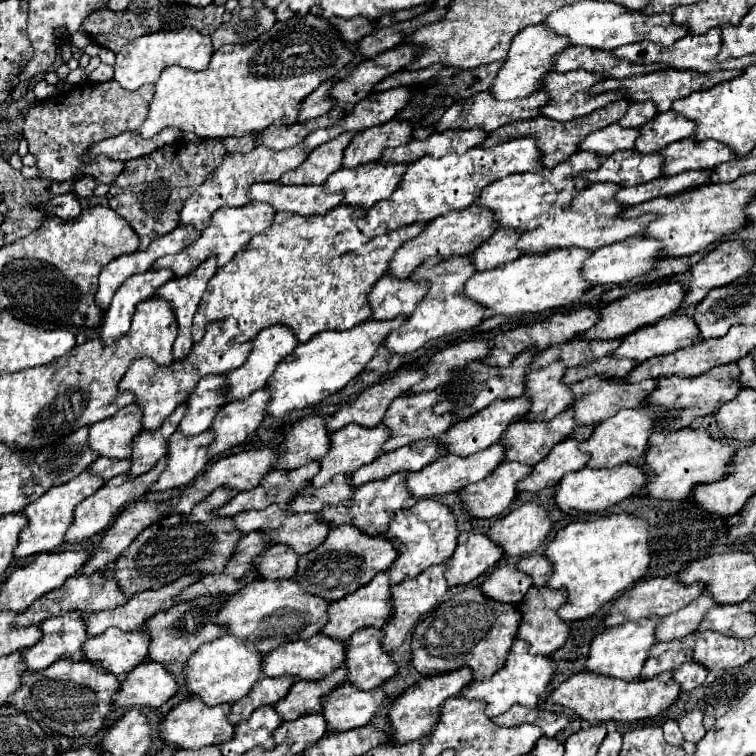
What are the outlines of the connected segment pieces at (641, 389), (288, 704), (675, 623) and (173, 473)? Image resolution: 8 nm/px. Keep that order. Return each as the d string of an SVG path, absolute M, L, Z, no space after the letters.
M602 376L586 378L570 386L576 398L570 408L574 408L574 418L578 426L596 426L600 420L614 416L622 408L638 408L644 402L644 398L654 390L654 386L656 386L656 380L646 380L644 384L638 384L636 386L638 392L634 392L634 384L620 384L620 380L608 380Z
M336 668L330 676L324 676L320 680L314 680L314 682L300 680L300 682L292 684L288 696L284 696L276 704L278 716L282 716L282 720L296 720L310 712L320 712L322 696L330 694L338 684L344 682L344 678L346 678L346 670Z
M706 592L700 594L700 596L698 596L694 602L690 602L686 608L678 610L678 612L674 612L674 614L668 614L668 616L664 616L664 618L658 622L656 632L654 632L656 640L660 640L660 642L670 642L670 640L678 640L678 638L684 638L684 636L692 634L692 632L698 628L702 616L704 616L712 606L714 606L712 596L708 596Z
M210 430L198 436L182 436L182 432L174 432L170 436L170 450L168 450L170 464L150 490L162 492L190 484L210 462L210 456L206 456L210 440L214 440L214 432Z

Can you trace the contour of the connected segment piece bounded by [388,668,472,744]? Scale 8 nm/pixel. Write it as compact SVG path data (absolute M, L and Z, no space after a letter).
M458 668L454 672L446 672L446 674L438 674L438 676L428 676L422 678L420 682L412 684L410 688L402 690L400 696L394 700L392 710L388 712L388 720L390 726L394 730L394 734L390 736L392 744L404 744L410 740L420 740L424 736L428 736L434 730L434 724L438 722L440 716L440 704L450 698L460 694L460 690L472 680L472 672L470 668Z

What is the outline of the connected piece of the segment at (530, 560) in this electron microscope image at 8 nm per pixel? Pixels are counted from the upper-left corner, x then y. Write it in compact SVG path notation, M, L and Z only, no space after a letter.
M528 556L528 558L522 558L518 564L516 564L518 570L522 572L528 572L530 578L532 578L532 586L536 588L542 588L546 586L550 574L552 574L552 566L548 562L546 556Z

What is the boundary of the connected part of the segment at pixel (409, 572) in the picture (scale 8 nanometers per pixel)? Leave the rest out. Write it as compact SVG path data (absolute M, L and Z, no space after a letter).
M418 500L416 504L410 504L402 510L396 512L396 516L390 520L390 526L384 534L394 548L398 550L398 558L394 560L394 566L390 566L386 570L386 574L390 576L390 584L400 584L406 576L418 576L420 572L424 572L426 568L434 566L434 564L444 564L456 544L458 544L458 530L456 530L456 522L454 522L454 514L450 508L446 508L444 504L436 502L436 500Z

